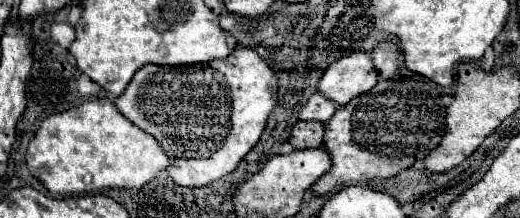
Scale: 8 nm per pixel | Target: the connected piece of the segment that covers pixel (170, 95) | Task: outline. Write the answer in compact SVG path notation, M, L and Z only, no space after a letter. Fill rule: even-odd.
M236 48L228 58L210 60L186 66L142 66L122 96L116 98L116 108L144 132L156 136L164 150L174 158L168 174L180 186L208 186L214 180L230 174L244 156L258 144L270 114L278 104L278 74L254 48Z

